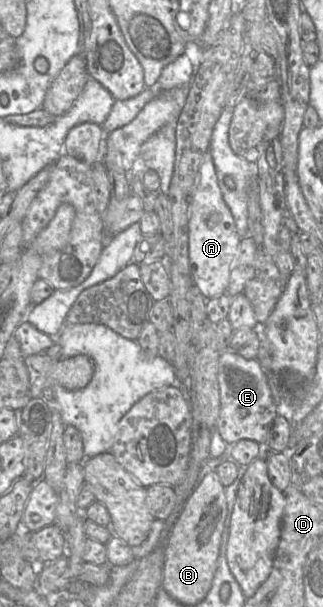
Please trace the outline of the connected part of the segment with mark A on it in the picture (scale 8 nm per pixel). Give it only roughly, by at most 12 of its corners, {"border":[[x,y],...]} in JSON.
{"border":[[210,151],[189,219],[194,284],[226,294],[241,239]]}

